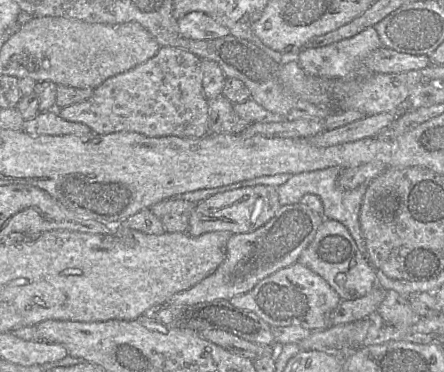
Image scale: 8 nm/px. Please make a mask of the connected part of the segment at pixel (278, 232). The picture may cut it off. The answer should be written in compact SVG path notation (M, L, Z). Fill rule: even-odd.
M300 203L281 205L263 226L249 233L232 234L225 258L218 268L193 287L172 295L164 305L186 305L211 302L252 290L257 283L276 271L298 262L302 251L311 243L324 217Z

